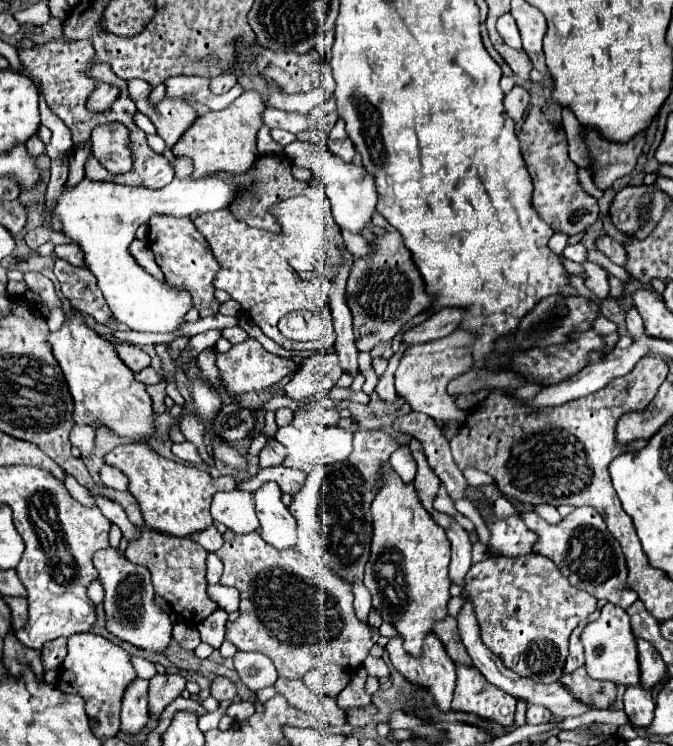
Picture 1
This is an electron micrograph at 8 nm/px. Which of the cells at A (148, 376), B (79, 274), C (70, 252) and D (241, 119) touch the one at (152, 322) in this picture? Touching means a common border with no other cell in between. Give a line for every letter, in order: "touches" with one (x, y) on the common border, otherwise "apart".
A: apart
B: touches (100, 290)
C: touches (81, 252)
D: touches (201, 177)

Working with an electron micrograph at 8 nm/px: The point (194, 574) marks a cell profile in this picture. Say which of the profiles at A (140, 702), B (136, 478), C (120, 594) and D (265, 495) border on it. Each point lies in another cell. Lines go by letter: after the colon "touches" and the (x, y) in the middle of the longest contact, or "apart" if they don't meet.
A: apart
B: touches (165, 533)
C: touches (146, 569)
D: apart

